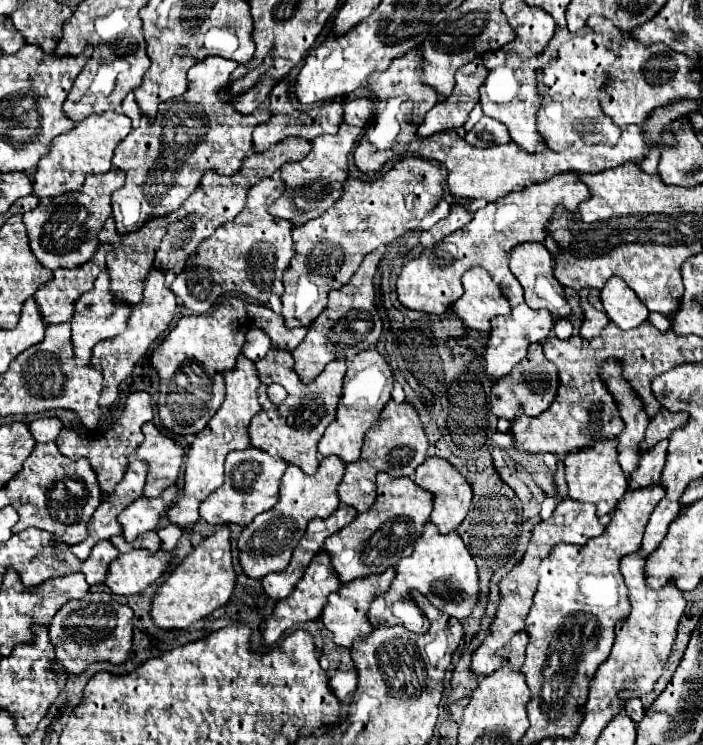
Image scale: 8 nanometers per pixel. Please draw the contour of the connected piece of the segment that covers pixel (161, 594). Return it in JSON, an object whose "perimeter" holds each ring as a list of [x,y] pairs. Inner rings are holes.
{"perimeter":[[[229,525],[219,527],[217,533],[207,537],[195,547],[171,573],[171,577],[157,589],[153,599],[151,617],[161,629],[187,629],[193,621],[209,615],[211,611],[225,605],[235,589],[237,573],[231,557],[231,529]]]}

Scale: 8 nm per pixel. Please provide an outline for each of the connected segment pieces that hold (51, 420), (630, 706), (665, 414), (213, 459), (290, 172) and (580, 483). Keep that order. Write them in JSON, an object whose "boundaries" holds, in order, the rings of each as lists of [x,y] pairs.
{"boundaries":[[[[45,417],[45,419],[35,419],[29,423],[29,429],[35,437],[35,441],[47,443],[47,441],[55,441],[59,431],[61,431],[63,423],[57,417]]],[[[639,699],[639,701],[627,701],[627,715],[629,715],[635,723],[639,723],[639,721],[641,721],[643,713],[645,713],[645,709],[643,709],[641,699]]],[[[661,409],[651,421],[649,421],[649,427],[645,431],[645,441],[643,441],[643,447],[645,449],[651,449],[655,447],[659,441],[663,439],[669,439],[669,435],[675,431],[675,429],[681,429],[685,423],[687,423],[687,413],[685,411],[679,411],[679,413],[671,413],[667,409]]],[[[239,355],[235,369],[225,373],[225,385],[227,385],[227,397],[225,397],[223,405],[211,417],[207,427],[203,431],[199,431],[199,435],[195,435],[195,441],[191,443],[191,451],[187,455],[187,465],[185,465],[183,493],[177,497],[175,505],[167,511],[169,521],[183,527],[183,529],[191,529],[197,523],[197,519],[199,519],[197,509],[199,509],[201,501],[205,501],[205,497],[209,497],[215,489],[219,489],[223,485],[225,455],[233,449],[251,447],[251,439],[249,439],[249,433],[247,433],[249,421],[255,413],[261,411],[259,393],[257,393],[257,389],[261,385],[261,379],[259,379],[255,363],[251,359]]],[[[361,97],[345,103],[345,117],[343,125],[337,135],[321,135],[315,141],[311,141],[311,151],[305,159],[287,163],[281,167],[281,179],[285,181],[287,189],[275,201],[277,205],[271,207],[271,213],[277,217],[283,217],[291,221],[293,225],[303,225],[309,219],[321,217],[339,197],[345,193],[345,183],[349,179],[349,155],[355,149],[359,137],[363,135],[373,111],[375,111],[377,101],[371,97]]],[[[603,439],[593,443],[591,447],[583,449],[571,449],[567,457],[563,459],[565,463],[565,479],[569,485],[569,497],[577,501],[587,501],[597,505],[597,513],[607,515],[613,513],[617,503],[627,491],[627,475],[617,463],[617,439]]]]}

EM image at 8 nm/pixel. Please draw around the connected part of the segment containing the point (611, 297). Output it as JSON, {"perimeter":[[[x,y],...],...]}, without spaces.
{"perimeter":[[[611,277],[601,289],[601,303],[611,321],[621,329],[633,329],[647,319],[635,315],[635,291],[631,291],[623,279]]]}

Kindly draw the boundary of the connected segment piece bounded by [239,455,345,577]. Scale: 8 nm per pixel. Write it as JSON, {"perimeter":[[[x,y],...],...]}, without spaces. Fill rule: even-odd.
{"perimeter":[[[335,455],[321,459],[319,471],[315,475],[303,473],[297,465],[287,467],[281,481],[281,493],[277,505],[271,511],[255,517],[255,521],[247,525],[239,535],[239,549],[241,549],[239,559],[243,571],[249,577],[265,577],[271,571],[283,571],[289,565],[291,553],[297,541],[301,541],[307,523],[315,517],[325,519],[331,513],[335,513],[335,509],[339,509],[341,501],[337,495],[337,485],[341,483],[343,473],[345,463]]]}

